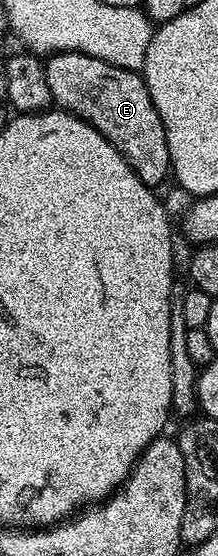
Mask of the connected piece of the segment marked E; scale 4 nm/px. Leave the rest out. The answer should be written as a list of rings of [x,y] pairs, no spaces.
[[[52,53],[46,58],[45,68],[49,79],[51,100],[60,110],[80,117],[85,123],[92,125],[97,132],[105,135],[113,147],[133,167],[133,171],[141,179],[141,183],[159,187],[166,177],[172,176],[169,143],[165,139],[165,127],[161,123],[161,115],[157,115],[157,107],[153,107],[153,99],[149,95],[147,85],[142,76],[134,69],[113,67],[113,63],[105,63],[93,55],[84,53]]]

